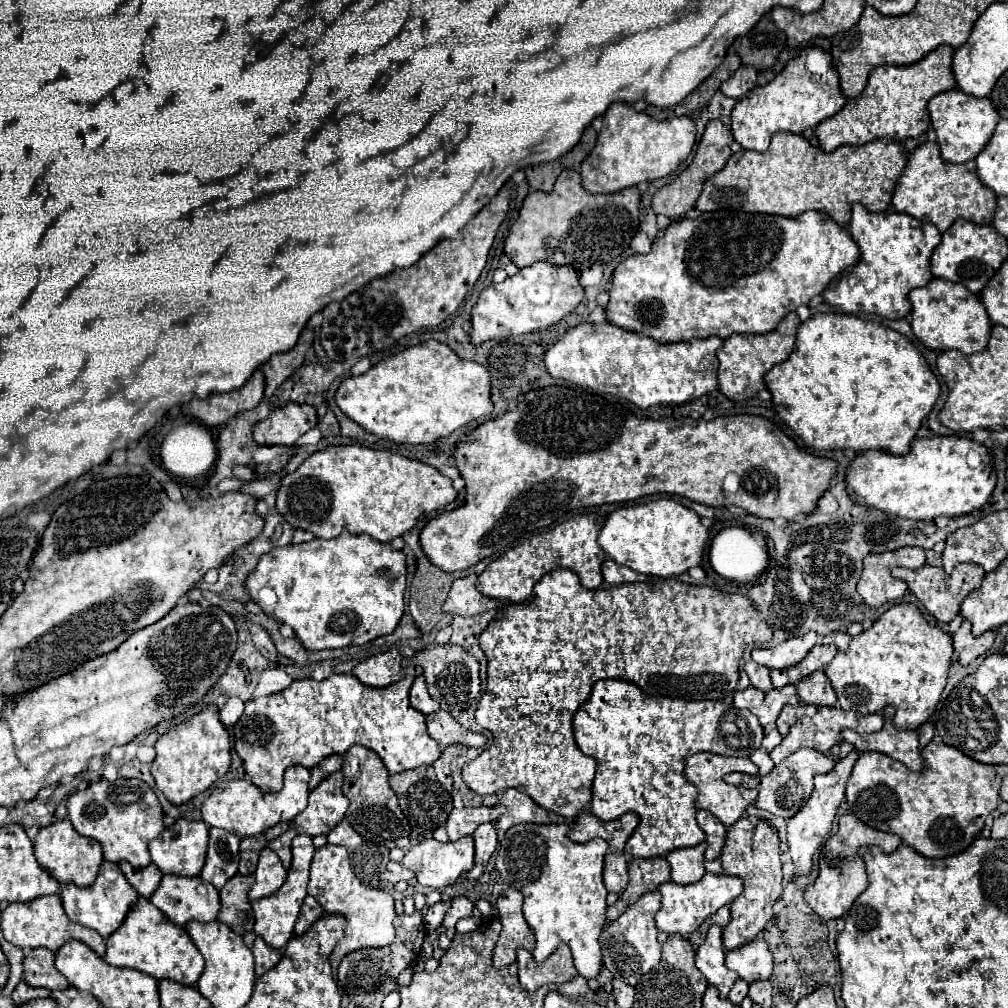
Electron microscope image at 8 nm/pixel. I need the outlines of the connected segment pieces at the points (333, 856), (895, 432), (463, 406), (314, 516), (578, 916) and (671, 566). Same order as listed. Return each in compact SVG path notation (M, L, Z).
M324 845L316 849L312 867L310 867L310 883L308 895L312 895L326 913L340 913L346 917L344 939L336 945L330 955L330 961L340 963L348 953L364 947L386 947L394 941L394 897L388 891L372 889L364 885L352 871L348 851L336 845Z
M814 313L808 321L804 321L798 329L798 337L796 337L796 349L790 353L790 357L780 363L774 365L768 373L766 373L766 385L768 391L772 393L774 399L774 409L776 413L782 417L782 421L786 425L790 425L790 429L804 441L804 445L808 449L814 451L830 451L830 449L852 449L856 453L862 451L870 451L870 449L878 449L878 451L886 451L892 455L906 455L910 451L910 443L916 437L916 431L922 425L922 419L928 417L928 413L932 411L938 395L940 395L940 383L936 379L936 375L932 373L930 365L926 363L926 359L922 357L922 353L898 331L888 329L880 323L868 321L868 319L860 319L854 315L846 315L846 313Z
M428 339L422 345L414 345L404 349L402 353L396 353L392 357L382 359L376 363L370 371L358 377L348 377L340 383L336 391L336 403L352 421L356 421L360 427L364 427L368 433L374 433L376 437L390 439L396 443L434 443L442 437L448 437L458 427L464 427L466 423L488 417L494 409L490 395L492 395L492 377L488 369L484 369L480 363L460 359L446 343L440 343L436 339Z
M340 445L312 453L294 473L286 475L278 489L276 509L294 527L312 531L322 539L334 539L342 531L350 531L352 535L368 533L382 543L390 543L394 537L402 537L406 531L410 531L420 515L438 511L456 497L458 491L454 489L452 479L426 463L362 445Z
M514 825L500 839L496 871L506 885L524 895L524 917L536 937L536 947L532 951L536 961L546 961L560 943L566 943L578 973L584 979L594 979L604 963L598 937L608 927L608 891L602 881L608 843L596 837L578 845L568 839L568 827L572 825Z
M656 499L616 509L600 531L598 543L610 559L618 561L618 565L630 567L636 573L674 577L702 561L708 537L708 529L700 523L696 511L672 499Z

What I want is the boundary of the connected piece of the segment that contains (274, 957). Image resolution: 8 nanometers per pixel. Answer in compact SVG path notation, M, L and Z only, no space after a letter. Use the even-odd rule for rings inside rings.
M256 937L252 953L256 959L256 977L262 977L268 969L272 969L282 959L282 949L274 949L274 947L266 945L266 941L262 937Z

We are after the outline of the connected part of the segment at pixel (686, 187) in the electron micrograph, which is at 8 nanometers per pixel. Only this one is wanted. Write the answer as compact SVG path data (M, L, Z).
M710 121L708 127L706 127L706 131L704 131L702 141L698 143L698 149L696 149L692 165L688 165L688 169L684 173L680 173L672 183L664 185L654 195L654 199L652 199L654 213L664 213L670 219L682 219L682 217L686 217L686 213L696 207L696 201L698 201L698 197L702 193L704 181L708 177L712 177L714 173L718 173L726 165L726 161L730 159L730 155L732 155L732 149L730 149L732 143L734 143L734 139L732 139L732 133L726 129L726 125L722 121Z

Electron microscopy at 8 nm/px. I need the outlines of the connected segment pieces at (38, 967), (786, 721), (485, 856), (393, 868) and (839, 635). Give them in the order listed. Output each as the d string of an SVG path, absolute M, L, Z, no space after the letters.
M32 949L24 957L24 981L32 987L68 989L66 977L54 969L54 953L50 949Z
M784 707L782 709L780 717L776 719L776 727L778 727L778 731L780 731L782 737L788 735L788 729L790 729L790 707Z
M482 823L476 831L474 831L474 843L476 843L476 863L474 863L474 869L464 873L466 879L478 879L484 869L486 869L486 863L490 861L492 853L496 851L496 845L498 845L498 837L496 837L496 827L492 823Z
M394 861L388 863L388 869L382 875L382 879L392 883L392 885L396 885L398 881L410 881L412 877L414 877L414 869L406 869L406 867L402 867L400 863L394 863Z
M836 631L836 633L828 633L826 637L822 637L822 643L824 643L824 645L836 645L840 651L846 651L850 639L852 639L852 637L850 637L848 633Z

